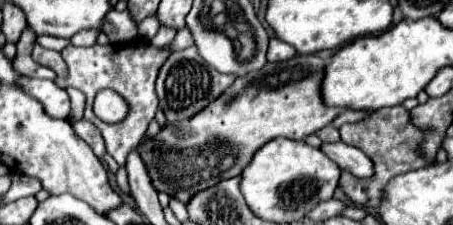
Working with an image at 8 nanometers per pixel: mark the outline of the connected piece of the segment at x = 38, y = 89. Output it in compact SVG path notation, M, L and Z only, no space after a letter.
M22 77L22 87L26 89L26 93L36 97L44 105L48 115L52 115L52 117L68 117L70 115L70 97L54 81Z

